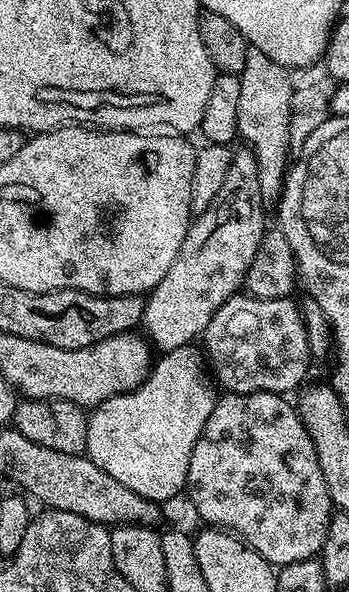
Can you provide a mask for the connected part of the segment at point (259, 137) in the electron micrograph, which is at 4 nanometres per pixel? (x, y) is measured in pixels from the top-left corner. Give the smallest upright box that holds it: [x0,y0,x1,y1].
[237,48,295,200]

